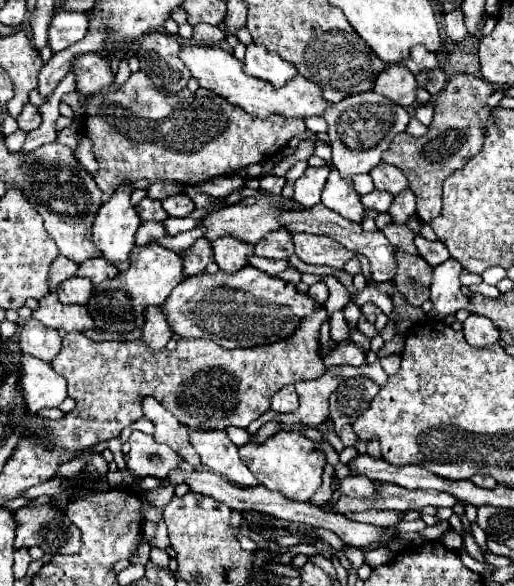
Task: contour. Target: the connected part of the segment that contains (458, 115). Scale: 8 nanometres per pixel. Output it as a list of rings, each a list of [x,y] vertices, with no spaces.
[[[472,74],[452,76],[434,102],[434,120],[428,126],[424,138],[414,138],[408,132],[398,134],[388,152],[384,152],[384,164],[392,164],[408,178],[410,190],[416,194],[416,214],[422,222],[430,222],[442,210],[442,182],[464,168],[470,156],[478,154],[484,146],[486,122],[492,120],[492,110],[486,106],[486,100],[494,92],[494,86],[484,78]]]

